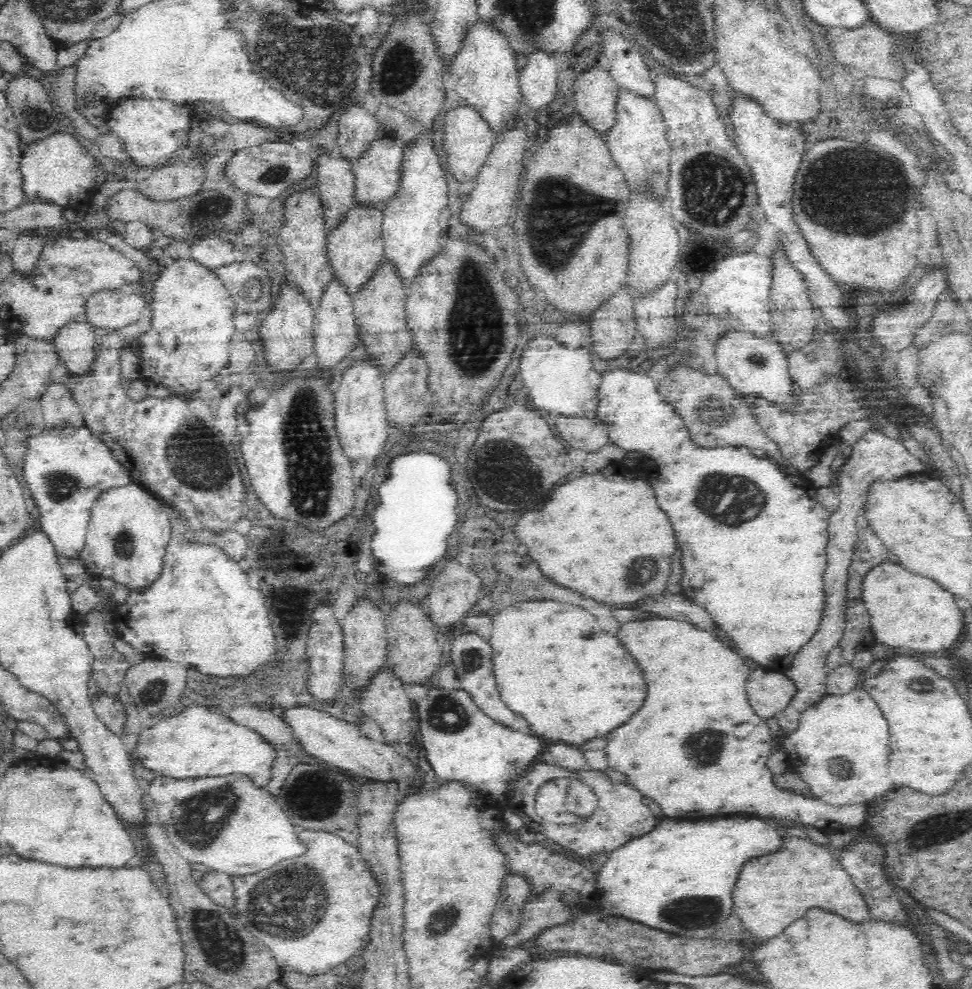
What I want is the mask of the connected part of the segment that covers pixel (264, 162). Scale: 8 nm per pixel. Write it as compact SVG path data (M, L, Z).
M268 140L266 144L260 144L260 146L234 150L234 154L227 160L223 172L229 182L234 183L244 192L276 198L282 192L286 192L290 186L302 184L306 178L310 178L314 172L314 163L310 151L302 154L300 150L296 150L292 144L288 144L286 141L269 142Z

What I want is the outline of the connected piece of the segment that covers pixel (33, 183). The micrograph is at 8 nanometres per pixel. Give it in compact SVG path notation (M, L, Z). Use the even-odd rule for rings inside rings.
M60 130L52 136L36 140L34 144L28 144L21 156L22 192L29 199L40 198L64 209L75 207L86 211L96 189L108 182L108 172L96 165L97 156L91 155L88 149L80 145L72 130Z

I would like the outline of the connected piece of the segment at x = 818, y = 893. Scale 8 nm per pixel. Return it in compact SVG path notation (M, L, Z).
M788 835L785 836L784 846L782 846L780 851L770 853L770 856L762 856L762 858L758 858L758 860L754 860L754 862L746 862L746 868L742 868L740 880L738 880L738 884L736 884L736 888L734 890L733 906L734 912L736 912L736 914L738 914L738 918L744 922L744 926L750 930L750 934L754 934L754 936L758 936L758 938L772 938L772 936L776 936L776 934L778 934L778 932L782 932L782 930L784 930L788 924L792 924L794 920L798 920L800 916L804 916L804 914L806 914L810 908L814 908L814 906L828 910L828 912L842 916L842 918L850 920L850 922L856 922L856 924L862 924L862 922L868 921L869 910L865 898L857 890L857 887L854 885L851 876L848 874L848 871L841 865L834 850L819 845L815 842L808 842L808 840L803 839L802 837L794 837Z

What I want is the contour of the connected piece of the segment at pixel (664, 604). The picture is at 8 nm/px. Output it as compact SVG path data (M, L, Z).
M664 594L664 596L656 596L656 598L650 598L650 600L642 600L638 604L636 609L640 610L652 610L656 614L660 614L662 618L672 618L672 620L682 620L682 622L692 622L696 628L700 630L706 630L706 632L712 632L712 634L718 634L720 632L720 626L714 624L712 616L692 604L690 600L686 600L686 596L678 596L678 594Z

